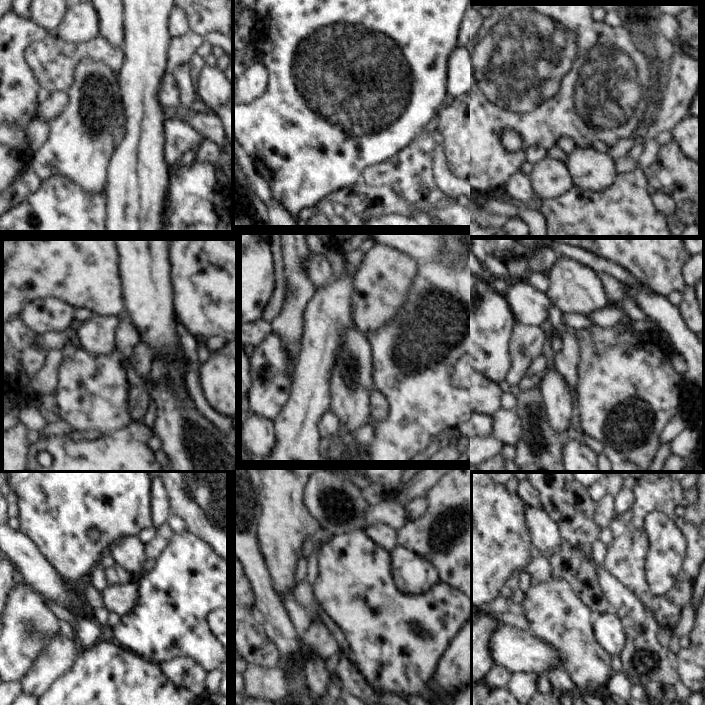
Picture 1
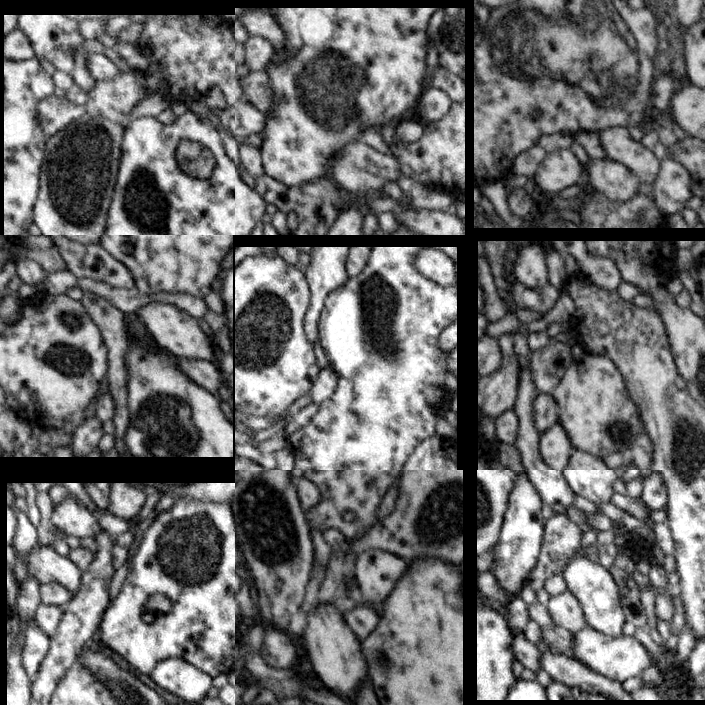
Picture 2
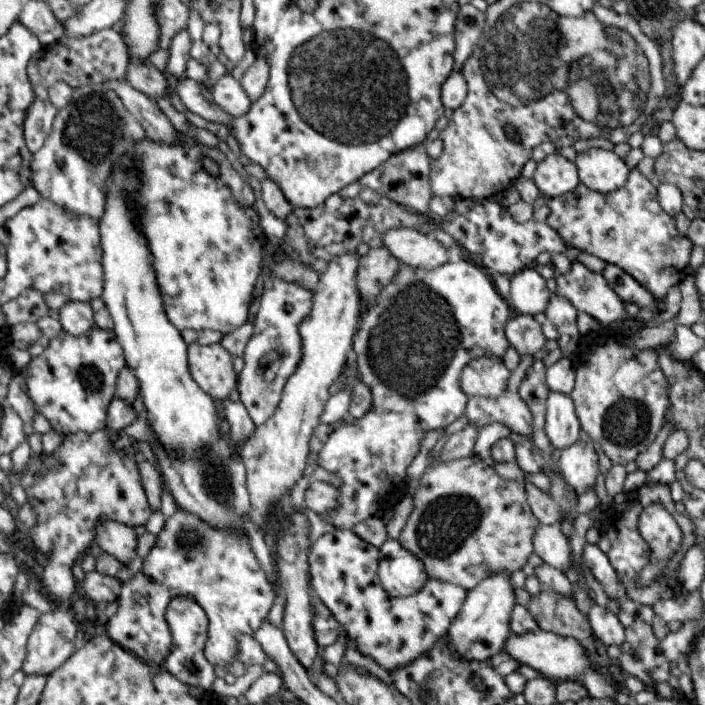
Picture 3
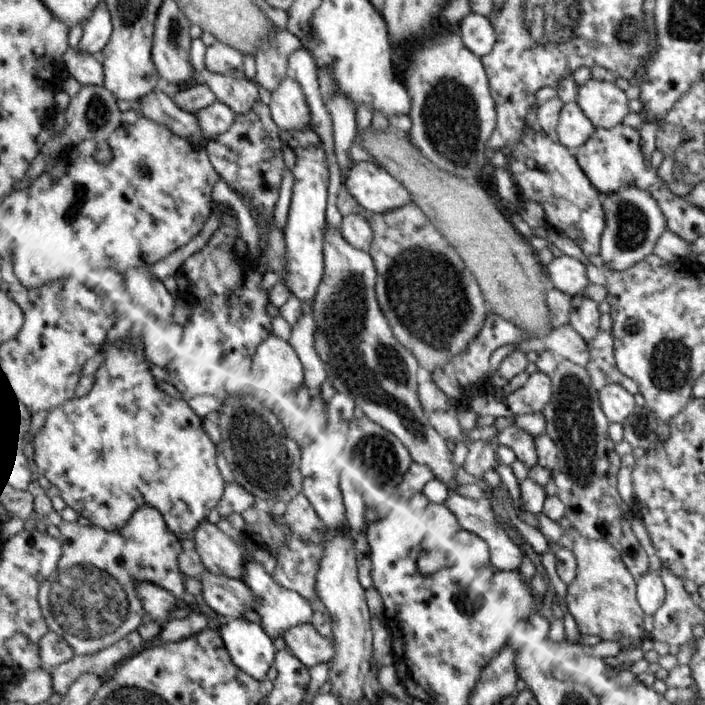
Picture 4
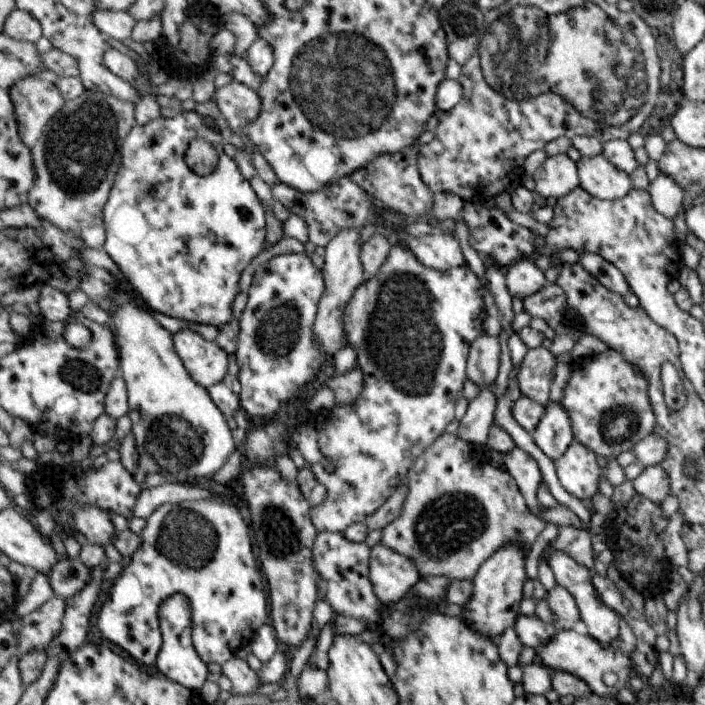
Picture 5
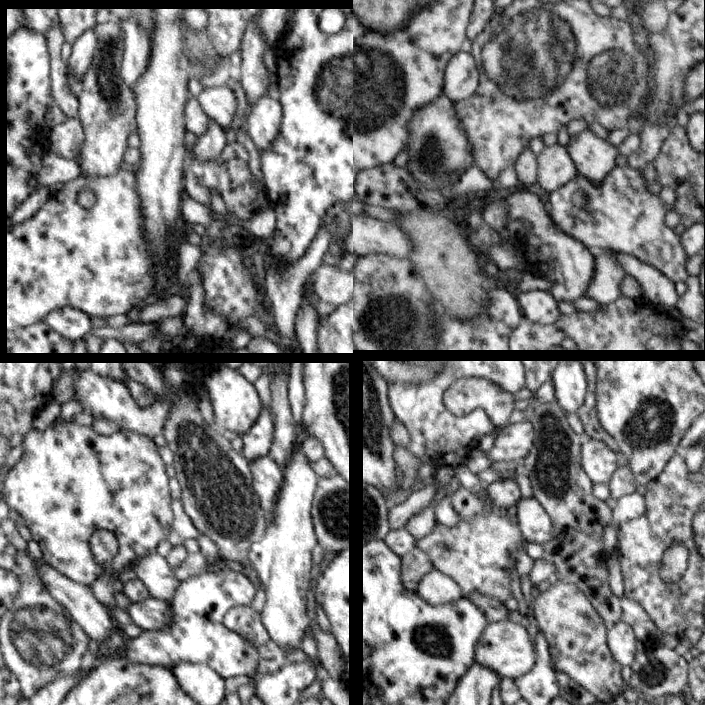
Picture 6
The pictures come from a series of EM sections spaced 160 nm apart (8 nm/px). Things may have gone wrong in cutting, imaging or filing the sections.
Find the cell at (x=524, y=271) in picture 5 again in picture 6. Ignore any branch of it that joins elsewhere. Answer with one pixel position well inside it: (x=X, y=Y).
(x=539, y=307)

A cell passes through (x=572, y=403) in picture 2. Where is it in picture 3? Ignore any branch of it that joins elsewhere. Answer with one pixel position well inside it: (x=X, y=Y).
(x=620, y=395)

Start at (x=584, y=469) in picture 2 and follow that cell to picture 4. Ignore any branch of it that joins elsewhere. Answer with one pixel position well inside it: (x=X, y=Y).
(x=617, y=404)

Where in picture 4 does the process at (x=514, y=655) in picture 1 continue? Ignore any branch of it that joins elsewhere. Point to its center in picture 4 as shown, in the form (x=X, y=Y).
(x=509, y=601)

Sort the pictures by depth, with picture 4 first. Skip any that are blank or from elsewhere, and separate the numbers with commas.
4, 6, 1, 3, 5, 2

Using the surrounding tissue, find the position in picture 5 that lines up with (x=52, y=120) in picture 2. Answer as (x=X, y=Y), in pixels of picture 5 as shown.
(x=49, y=106)

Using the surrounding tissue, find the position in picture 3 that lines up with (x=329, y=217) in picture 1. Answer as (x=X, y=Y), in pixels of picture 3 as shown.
(x=329, y=228)

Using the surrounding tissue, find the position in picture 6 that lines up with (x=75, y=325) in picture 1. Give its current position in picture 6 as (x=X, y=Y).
(x=77, y=329)

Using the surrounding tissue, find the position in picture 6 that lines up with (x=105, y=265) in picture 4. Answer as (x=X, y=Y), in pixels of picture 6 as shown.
(x=92, y=307)

